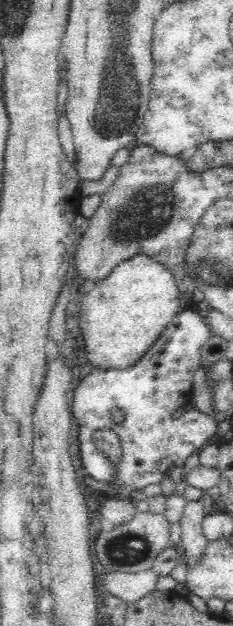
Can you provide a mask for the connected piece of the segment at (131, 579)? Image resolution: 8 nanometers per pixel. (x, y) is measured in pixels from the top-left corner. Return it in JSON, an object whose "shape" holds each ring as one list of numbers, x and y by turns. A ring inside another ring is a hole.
{"shape":[[152,568,141,572,113,571,105,576,103,584,107,593,129,605,155,592,157,577,158,574]]}

